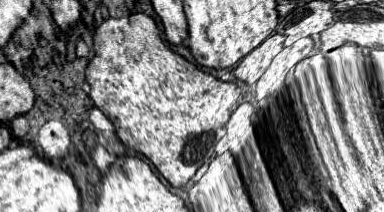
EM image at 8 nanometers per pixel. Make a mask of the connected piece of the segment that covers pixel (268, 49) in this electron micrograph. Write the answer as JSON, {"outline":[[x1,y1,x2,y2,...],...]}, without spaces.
{"outline":[[272,34,266,38,258,48,254,48,248,56,240,60,240,64,234,70,234,76,238,80,244,80,248,86,254,86,258,78,264,74,264,70,270,66,272,58,284,48,284,36]]}

